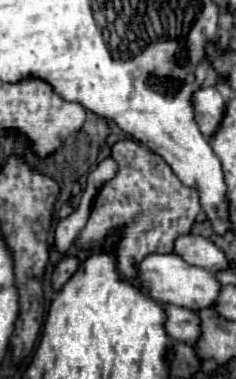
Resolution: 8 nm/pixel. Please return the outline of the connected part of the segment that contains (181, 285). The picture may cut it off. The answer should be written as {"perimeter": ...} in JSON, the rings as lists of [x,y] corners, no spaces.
{"perimeter":[[[150,254],[150,258],[144,258],[138,264],[138,270],[142,270],[142,282],[138,284],[146,288],[148,294],[160,304],[166,302],[174,306],[184,306],[188,310],[200,310],[212,306],[220,292],[220,284],[208,270],[192,266],[182,258],[178,258],[176,254]]]}

